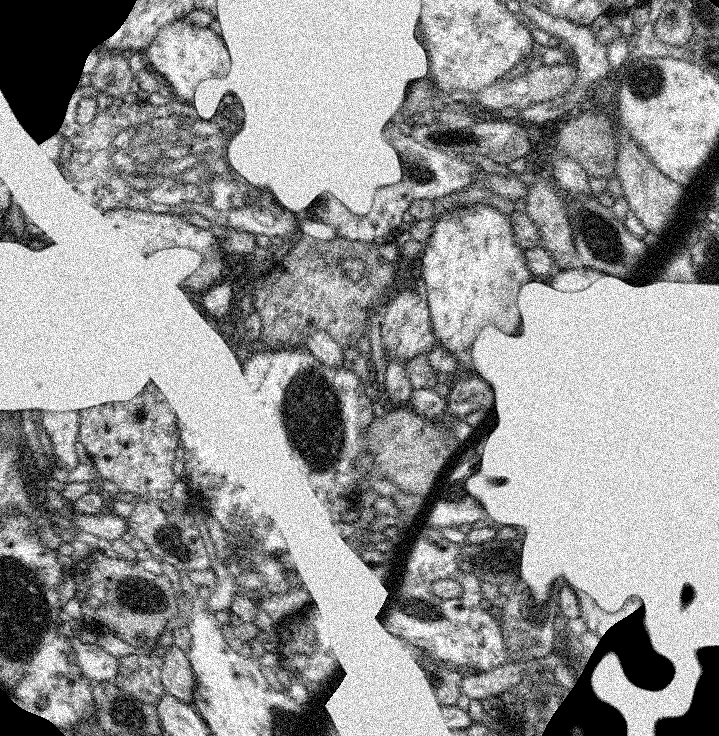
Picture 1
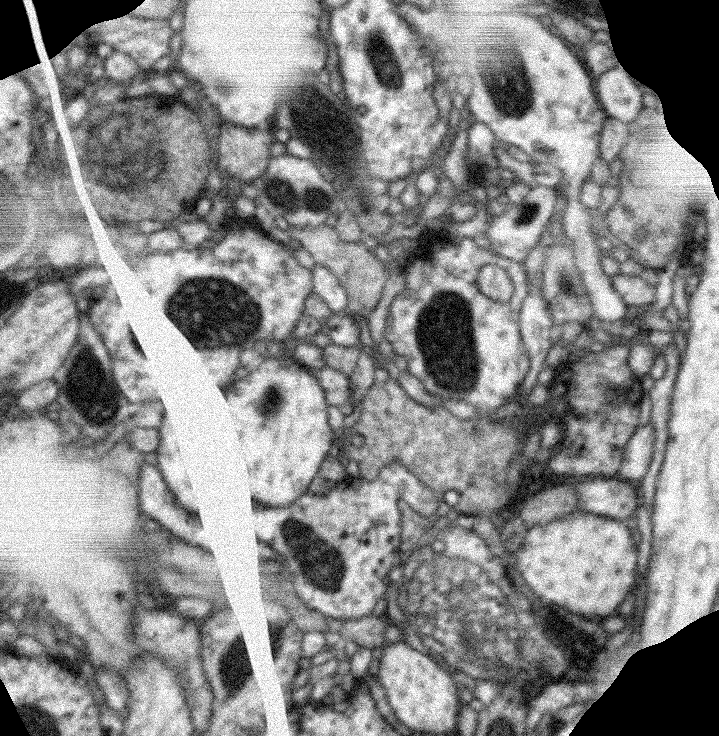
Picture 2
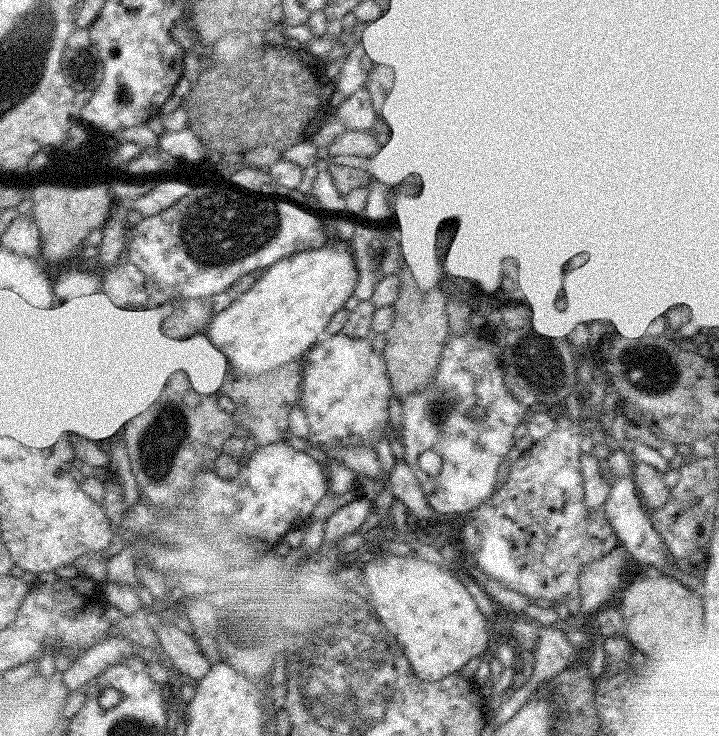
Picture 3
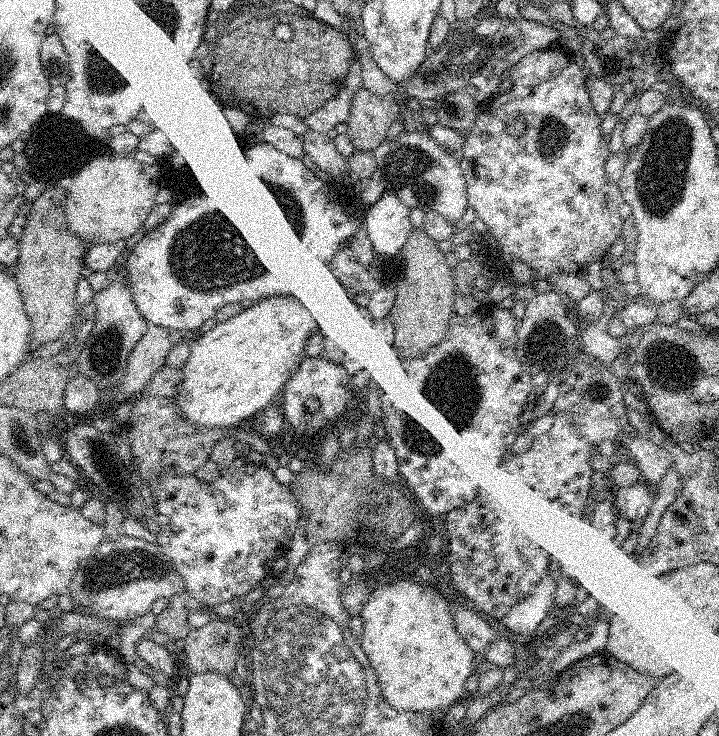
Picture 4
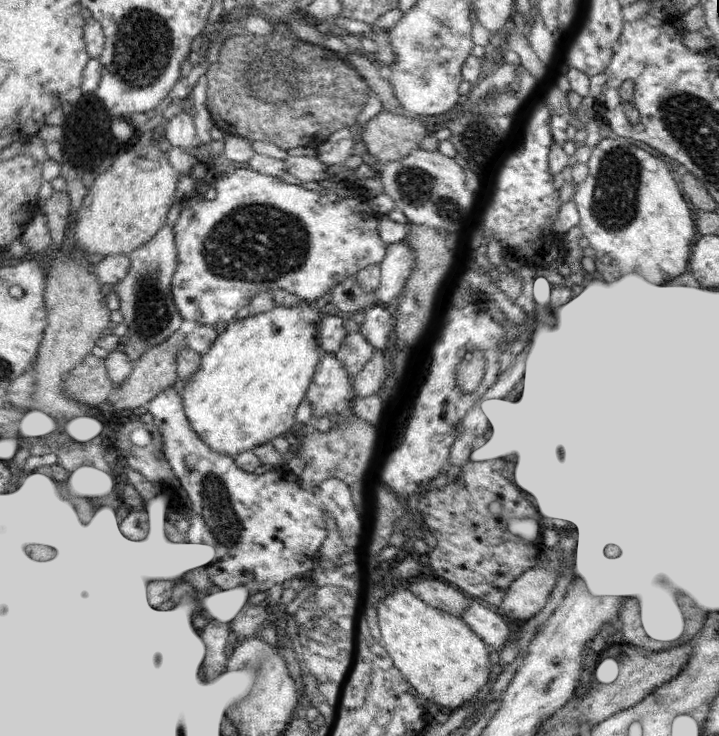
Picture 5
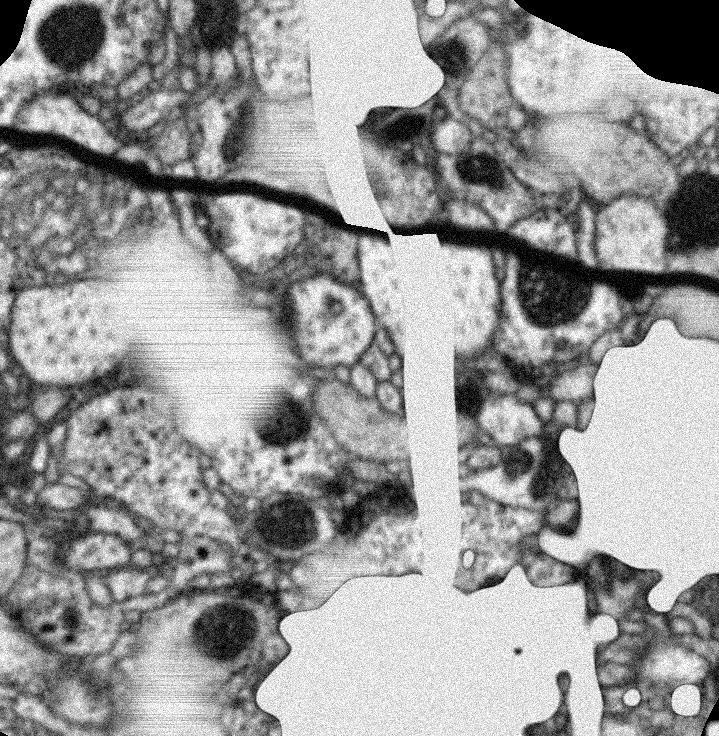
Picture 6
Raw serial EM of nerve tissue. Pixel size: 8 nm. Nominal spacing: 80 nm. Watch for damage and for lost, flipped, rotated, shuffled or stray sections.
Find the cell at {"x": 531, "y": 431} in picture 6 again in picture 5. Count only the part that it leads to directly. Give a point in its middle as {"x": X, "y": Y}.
{"x": 398, "y": 268}

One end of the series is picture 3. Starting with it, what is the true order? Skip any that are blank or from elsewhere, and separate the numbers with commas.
3, 6, 4, 1, 5, 2

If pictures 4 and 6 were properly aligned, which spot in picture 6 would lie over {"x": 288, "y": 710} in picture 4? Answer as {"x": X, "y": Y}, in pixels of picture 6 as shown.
{"x": 63, "y": 184}

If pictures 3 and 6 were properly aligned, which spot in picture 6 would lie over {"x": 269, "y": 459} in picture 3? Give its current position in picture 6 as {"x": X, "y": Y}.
{"x": 286, "y": 229}

